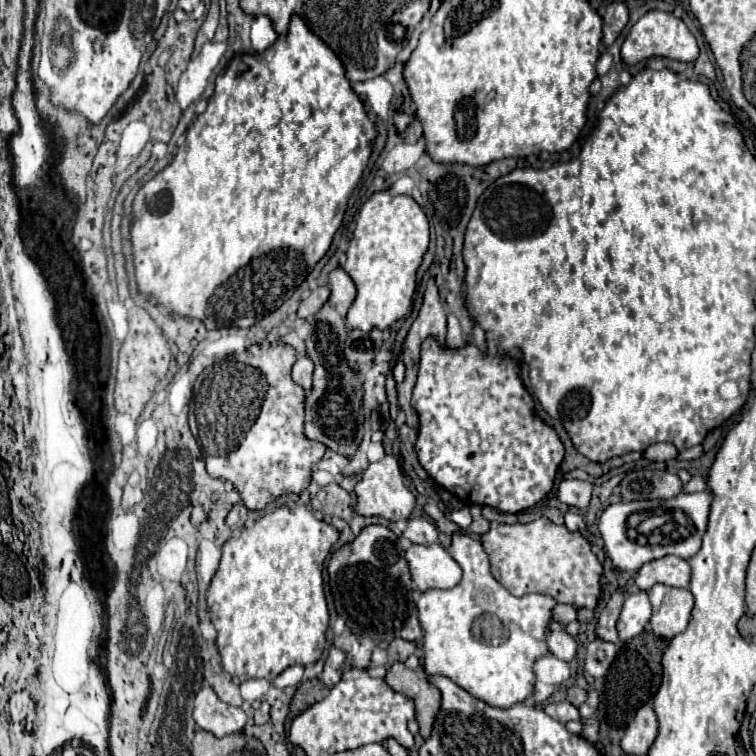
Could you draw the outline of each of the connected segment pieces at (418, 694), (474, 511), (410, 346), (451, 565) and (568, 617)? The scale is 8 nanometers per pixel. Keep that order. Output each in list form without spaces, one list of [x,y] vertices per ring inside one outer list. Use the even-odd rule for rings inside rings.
[[[397,662],[389,668],[389,672],[385,676],[385,682],[393,690],[397,690],[403,696],[409,696],[415,702],[419,734],[427,740],[431,730],[433,730],[433,722],[437,718],[437,712],[441,708],[439,688],[429,684],[421,670],[409,670],[401,662]]]
[[[475,505],[471,506],[472,523],[468,528],[465,528],[465,532],[469,532],[469,528],[475,532],[479,530],[479,534],[484,534],[489,530],[490,523],[482,516],[481,506]],[[481,524],[481,526],[479,526]]]
[[[429,280],[419,316],[411,324],[405,344],[403,344],[403,362],[407,366],[407,374],[405,374],[403,384],[399,386],[399,406],[407,414],[407,426],[415,430],[419,428],[419,418],[409,406],[409,400],[411,400],[411,390],[415,386],[417,368],[419,368],[419,346],[421,346],[421,340],[427,336],[433,336],[437,338],[437,342],[443,342],[445,334],[447,334],[447,312],[439,298],[439,290],[435,282]]]
[[[439,542],[431,546],[413,544],[407,550],[405,558],[411,568],[413,584],[421,592],[429,588],[455,588],[463,578],[461,566],[449,556],[449,552]]]
[[[557,604],[555,608],[553,608],[553,614],[551,614],[555,620],[559,620],[559,622],[565,622],[565,624],[569,624],[569,622],[573,622],[575,618],[577,618],[577,608],[573,606],[573,604]]]

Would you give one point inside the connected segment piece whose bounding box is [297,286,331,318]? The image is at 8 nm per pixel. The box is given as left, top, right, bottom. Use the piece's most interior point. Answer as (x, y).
(312, 304)

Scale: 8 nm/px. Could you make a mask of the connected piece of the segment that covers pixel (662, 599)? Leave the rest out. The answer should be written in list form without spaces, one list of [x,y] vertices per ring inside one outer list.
[[[657,584],[647,594],[653,606],[651,628],[655,636],[673,638],[687,628],[693,610],[693,594],[689,590]]]

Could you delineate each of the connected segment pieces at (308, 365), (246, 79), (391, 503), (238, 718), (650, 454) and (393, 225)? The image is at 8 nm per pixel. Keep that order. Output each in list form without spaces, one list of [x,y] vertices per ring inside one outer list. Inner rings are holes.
[[[303,356],[293,364],[293,380],[309,392],[311,378],[313,378],[313,362],[309,356]]]
[[[293,14],[285,40],[283,36],[279,36],[275,44],[269,46],[265,52],[235,56],[231,60],[231,66],[227,66],[217,76],[215,94],[211,96],[207,110],[199,114],[197,120],[191,124],[191,128],[187,130],[187,140],[179,148],[179,154],[165,170],[161,170],[153,180],[149,180],[141,188],[143,198],[133,200],[135,220],[131,226],[131,242],[133,242],[135,276],[137,276],[139,290],[149,294],[155,302],[165,304],[169,312],[177,316],[197,318],[205,322],[207,328],[253,326],[263,316],[277,310],[287,298],[291,298],[293,292],[299,288],[299,284],[307,278],[311,268],[315,268],[315,264],[327,254],[331,240],[337,228],[341,226],[349,194],[359,184],[359,178],[369,162],[375,136],[377,136],[377,128],[369,120],[361,98],[353,92],[345,76],[345,68],[337,58],[337,54],[305,24],[305,20],[299,14]]]
[[[385,454],[383,460],[369,464],[369,468],[361,476],[361,482],[357,482],[355,486],[355,494],[357,494],[355,508],[363,516],[381,516],[385,520],[397,522],[397,520],[407,520],[415,510],[415,496],[403,484],[403,474],[393,454]]]
[[[203,686],[197,692],[193,718],[203,730],[215,734],[217,738],[239,732],[247,724],[247,714],[241,708],[219,700],[211,686]]]
[[[651,444],[645,452],[643,458],[657,462],[657,460],[671,460],[677,456],[677,448],[673,444]]]
[[[379,190],[363,204],[343,266],[357,286],[357,298],[347,314],[347,326],[351,330],[385,330],[411,310],[417,288],[417,268],[427,248],[429,222],[411,196],[393,196],[389,190]]]

